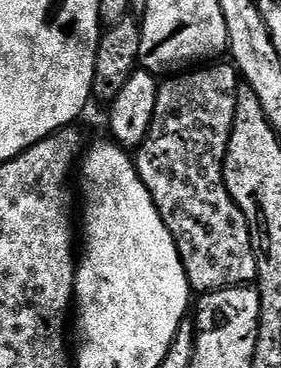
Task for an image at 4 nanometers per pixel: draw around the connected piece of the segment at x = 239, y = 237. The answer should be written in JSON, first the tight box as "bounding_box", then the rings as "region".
{"bounding_box":[134,64,256,292],"region":[[[212,64],[189,69],[192,70],[189,74],[177,73],[160,82],[158,100],[154,104],[154,120],[144,142],[134,154],[138,176],[142,184],[146,184],[178,248],[189,287],[196,292],[229,290],[232,286],[247,286],[256,280],[256,257],[250,240],[250,228],[246,224],[246,216],[238,204],[234,204],[224,183],[224,157],[234,124],[238,75],[231,64],[208,65]]]}

